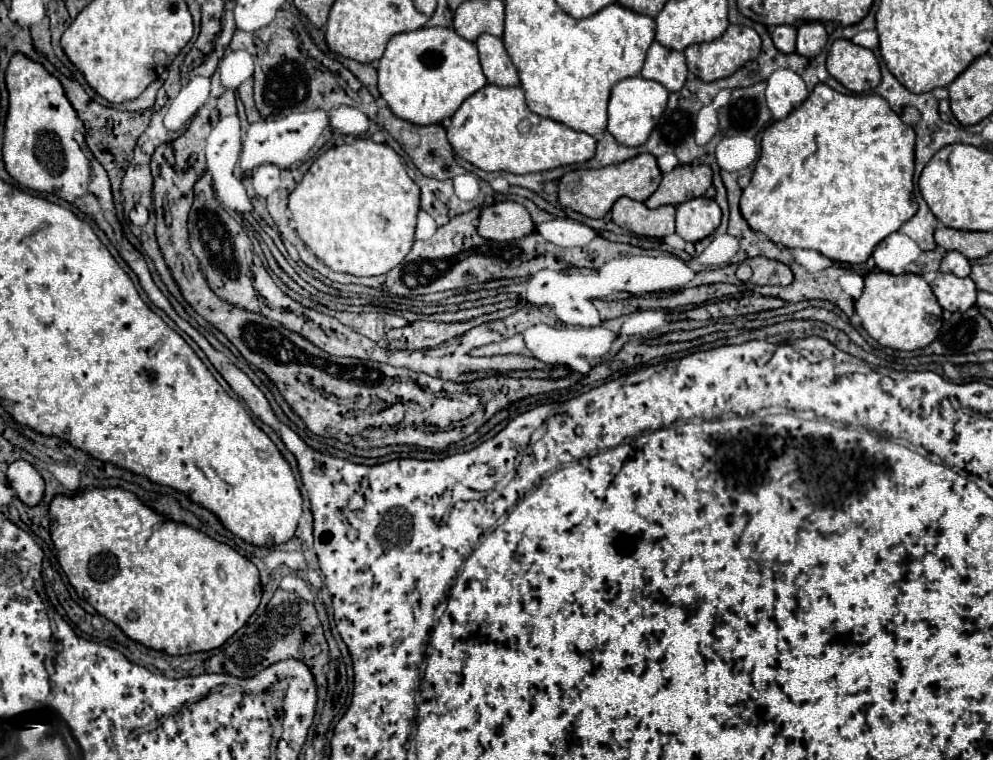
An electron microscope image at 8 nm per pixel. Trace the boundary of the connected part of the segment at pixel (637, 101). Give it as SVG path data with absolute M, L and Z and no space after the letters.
M629 77L629 79L619 81L611 89L607 131L621 145L629 145L629 147L643 145L649 139L649 133L657 125L659 117L663 115L663 111L667 107L667 97L669 97L669 91L657 81L649 81L649 79L643 79L643 77Z

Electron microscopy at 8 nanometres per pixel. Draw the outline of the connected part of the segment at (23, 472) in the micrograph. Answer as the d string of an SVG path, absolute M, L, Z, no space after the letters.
M23 459L13 461L7 469L7 481L25 505L33 507L41 501L45 483L43 483L43 477L37 473L37 469L31 463L27 463Z

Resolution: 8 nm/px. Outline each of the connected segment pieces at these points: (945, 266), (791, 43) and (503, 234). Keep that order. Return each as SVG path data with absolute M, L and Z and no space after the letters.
M949 251L941 261L943 273L953 273L957 277L969 277L971 273L971 261L965 259L959 251Z
M777 25L771 29L771 37L773 43L779 51L783 53L795 53L795 37L797 37L797 29L791 25Z
M513 201L495 203L481 211L479 235L491 241L513 241L535 231L529 211Z

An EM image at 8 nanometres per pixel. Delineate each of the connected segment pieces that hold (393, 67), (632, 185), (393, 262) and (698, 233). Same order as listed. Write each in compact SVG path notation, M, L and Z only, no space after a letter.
M421 27L395 35L379 59L379 93L391 111L409 123L441 123L459 109L475 91L487 85L479 65L477 47L459 37L451 27Z
M641 153L629 161L623 161L619 165L601 167L601 169L575 169L567 171L559 181L559 203L567 209L573 209L585 217L601 219L611 211L611 205L627 195L635 201L649 199L661 183L661 171L657 167L657 161L651 153Z
M357 139L355 143L345 143L341 147L329 149L327 153L319 155L313 165L309 167L309 171L305 173L305 177L301 179L301 183L295 187L295 191L289 195L289 211L291 211L291 219L295 223L297 235L303 239L303 243L315 253L315 257L319 257L329 269L333 271L341 271L341 273L349 273L349 275L357 275L357 277L373 277L373 275L383 275L387 271L391 271L393 267L397 267L405 255L411 251L413 247L413 237L415 237L415 223L417 223L417 213L419 213L419 185L407 175L405 165L401 161L401 157L385 143L373 143L371 139Z
M697 197L677 205L677 235L697 243L709 237L721 221L721 209L713 199Z

